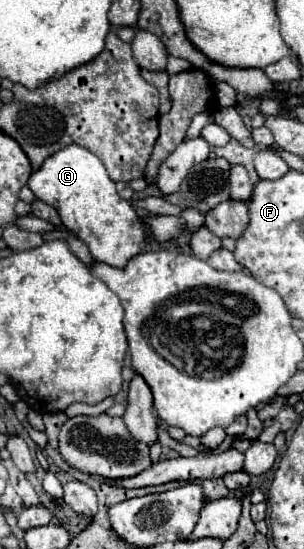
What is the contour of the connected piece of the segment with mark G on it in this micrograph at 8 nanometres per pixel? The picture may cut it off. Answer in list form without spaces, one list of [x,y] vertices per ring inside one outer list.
[[[67,145],[59,153],[47,157],[43,167],[31,173],[27,185],[39,201],[49,203],[59,211],[63,225],[87,243],[95,261],[123,269],[129,259],[147,249],[147,235],[135,209],[129,201],[117,195],[115,183],[109,179],[105,165],[89,149]]]

